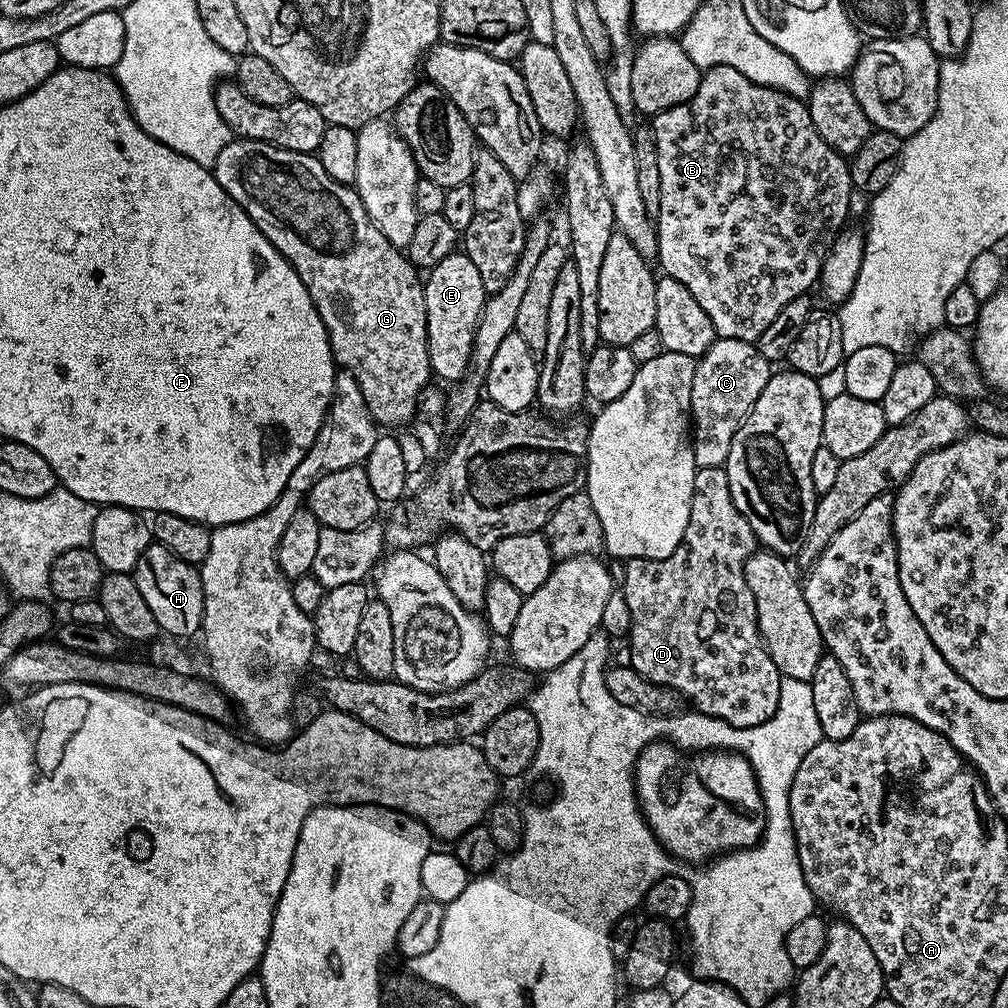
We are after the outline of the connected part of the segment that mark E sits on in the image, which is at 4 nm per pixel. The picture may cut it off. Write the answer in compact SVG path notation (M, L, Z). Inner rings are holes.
M463 250L442 258L438 266L427 269L424 285L426 306L426 338L433 377L459 382L468 372L474 346L474 330L484 309L486 293L482 278Z

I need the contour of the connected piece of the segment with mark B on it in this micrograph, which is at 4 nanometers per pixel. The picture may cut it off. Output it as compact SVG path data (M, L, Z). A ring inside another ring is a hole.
M734 66L707 69L700 77L694 98L651 117L650 127L658 150L658 178L662 178L662 202L654 223L658 238L658 264L664 267L663 275L674 277L682 282L682 286L686 286L686 290L690 290L690 294L694 294L698 306L702 306L702 310L710 314L710 322L714 322L714 330L719 339L754 342L762 334L762 330L766 330L766 326L770 326L770 322L774 322L774 318L782 314L782 306L786 306L786 302L794 302L794 298L811 293L811 288L819 281L826 254L845 227L844 220L849 219L848 207L854 191L849 161L822 140L822 136L814 128L805 101L750 82L750 78L746 78L746 74L738 74Z

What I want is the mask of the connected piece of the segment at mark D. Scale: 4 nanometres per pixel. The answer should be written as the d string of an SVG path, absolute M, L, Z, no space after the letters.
M727 467L722 468L697 468L694 478L694 494L690 502L690 522L686 526L686 534L682 542L670 554L661 560L630 560L623 565L624 567L624 585L622 591L626 598L626 606L630 606L630 618L632 619L632 630L630 641L632 640L632 660L630 666L642 678L651 683L660 684L664 688L671 688L677 695L688 700L695 711L718 718L735 728L749 728L758 726L766 722L778 710L780 701L780 682L781 675L778 666L774 666L774 658L770 658L768 648L764 644L762 634L758 630L758 618L754 610L754 594L750 594L750 586L746 586L746 558L751 552L757 551L758 541L754 530L750 530L750 522L734 506L734 498L730 498L730 486L728 485Z

